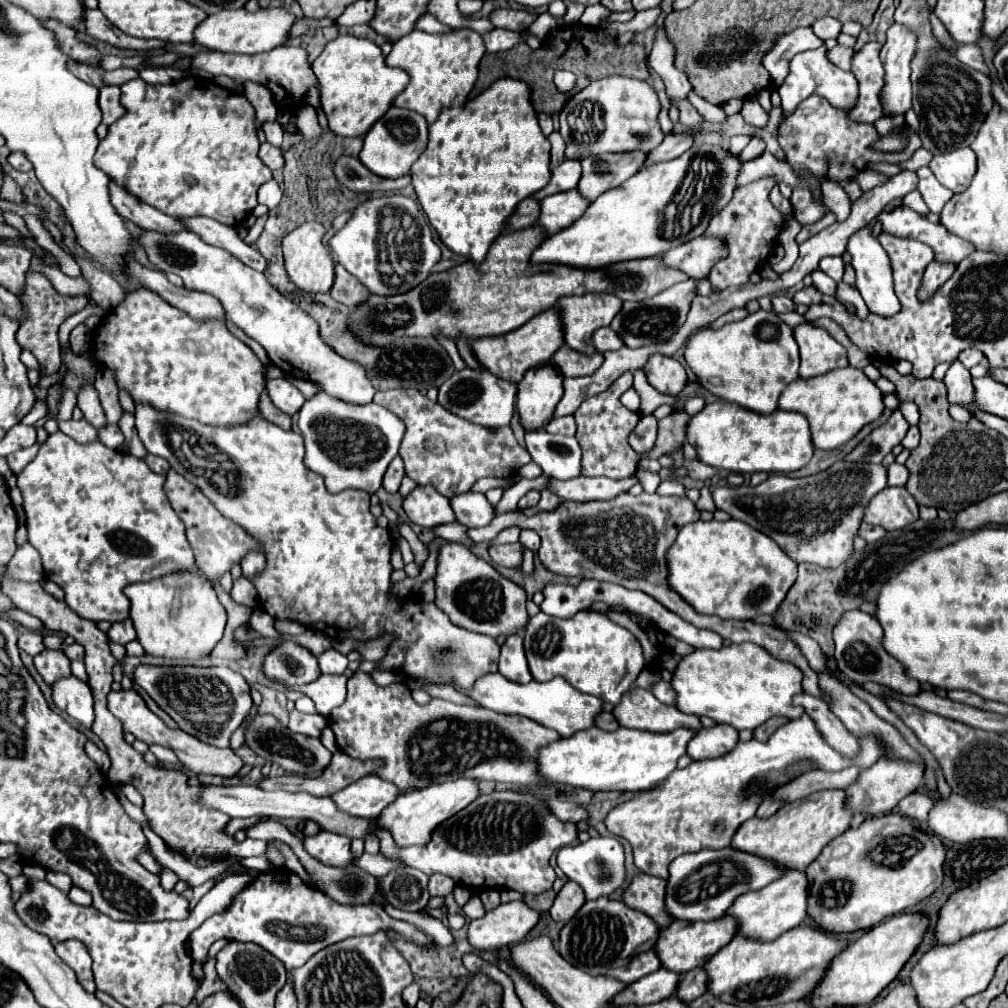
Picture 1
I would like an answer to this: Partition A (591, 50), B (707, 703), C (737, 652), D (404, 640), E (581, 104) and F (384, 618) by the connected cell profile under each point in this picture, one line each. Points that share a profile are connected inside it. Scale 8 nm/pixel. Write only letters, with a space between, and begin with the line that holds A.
A
B C
D F
E

